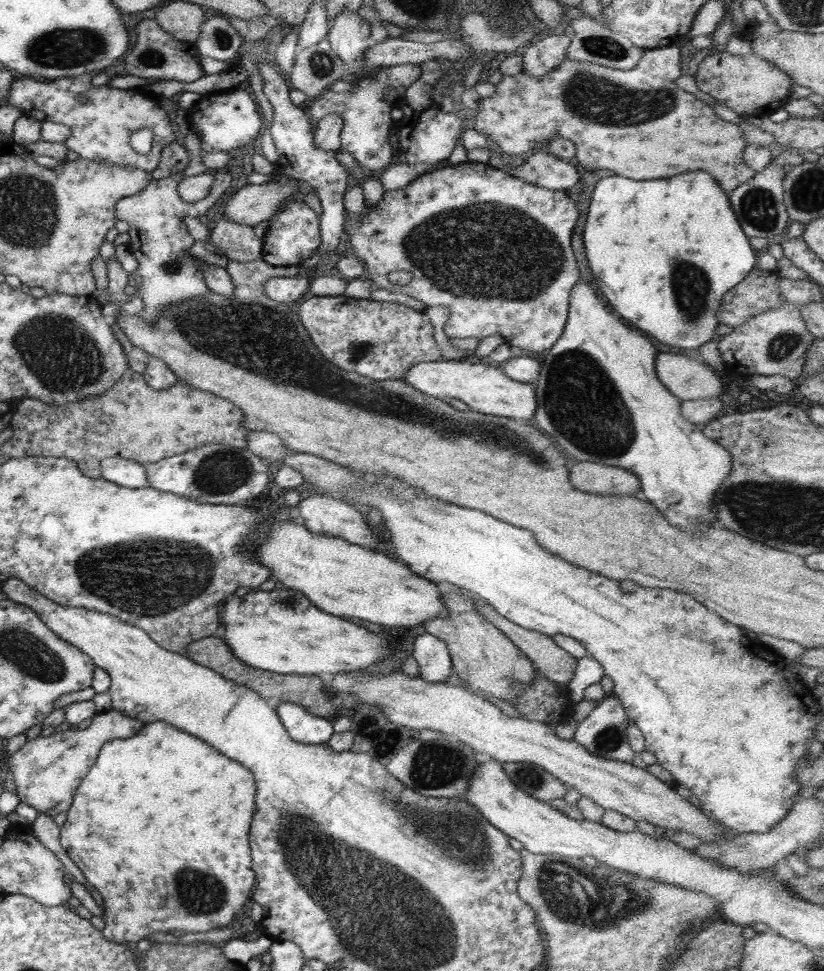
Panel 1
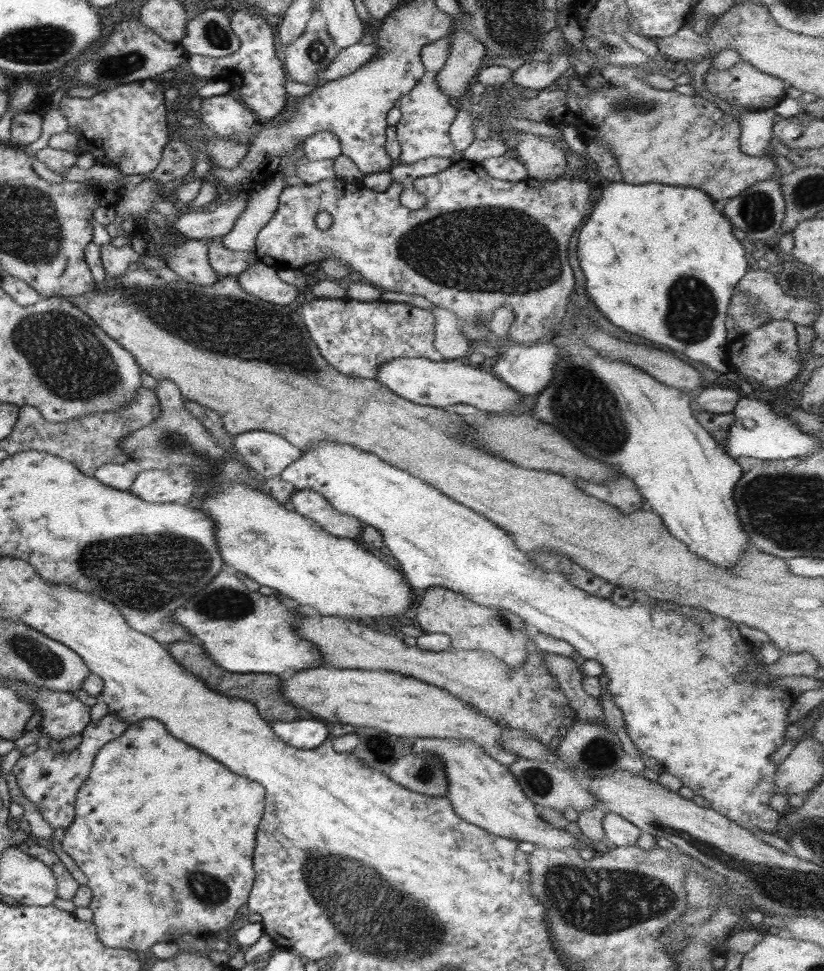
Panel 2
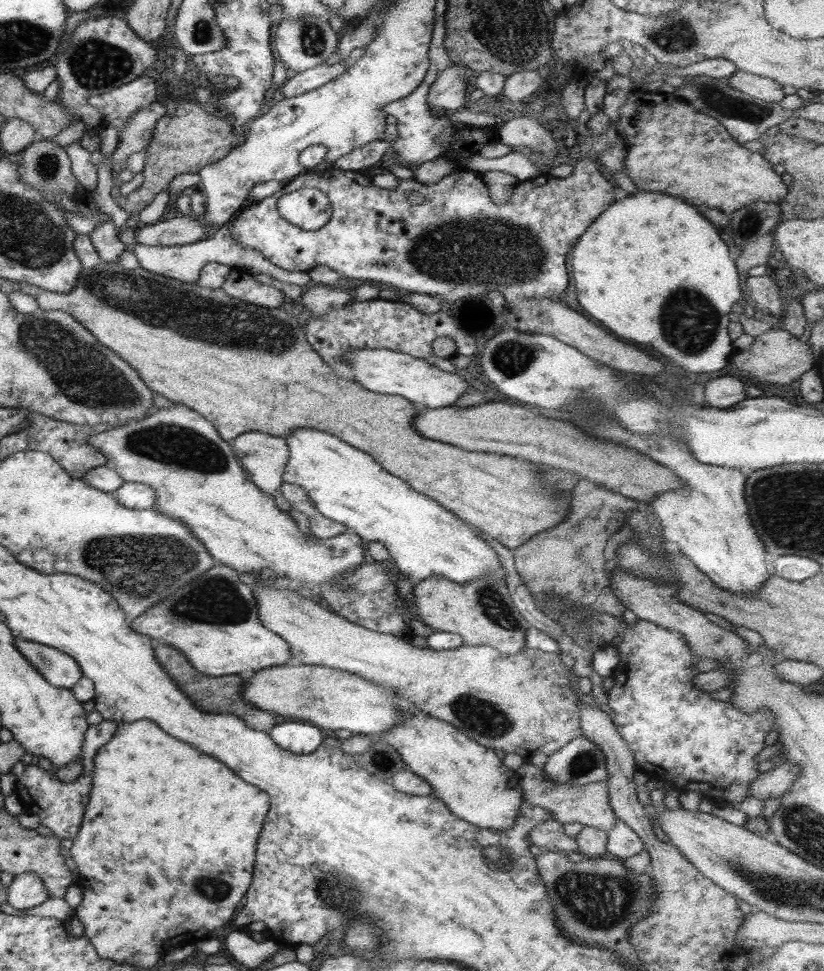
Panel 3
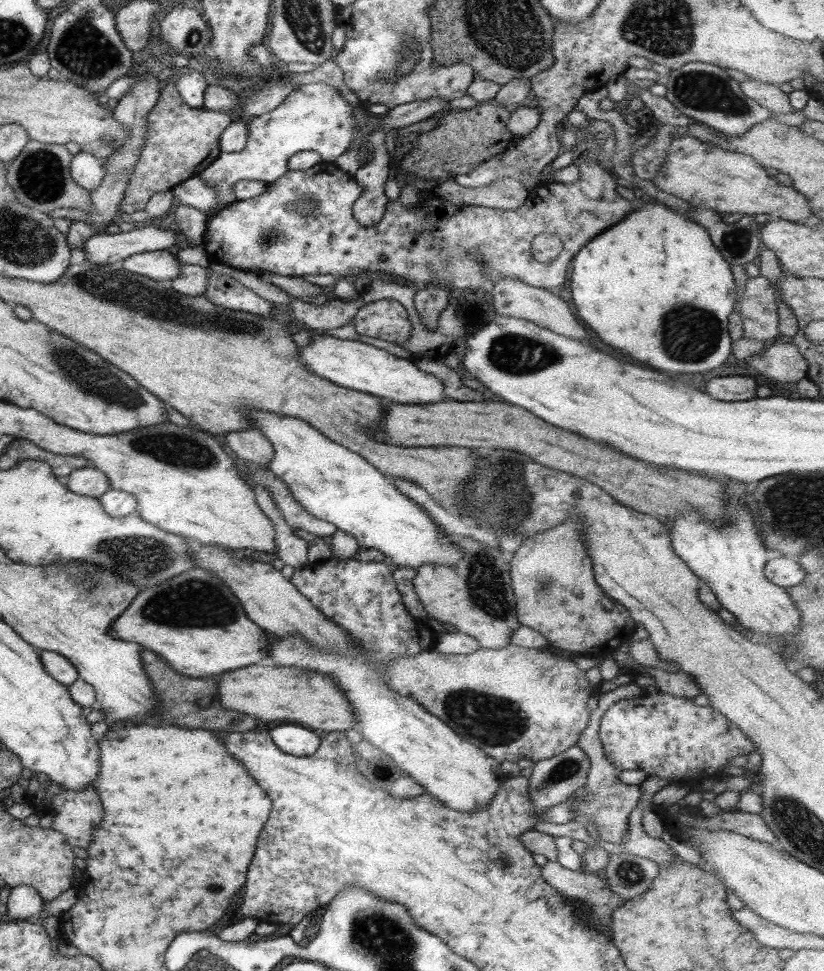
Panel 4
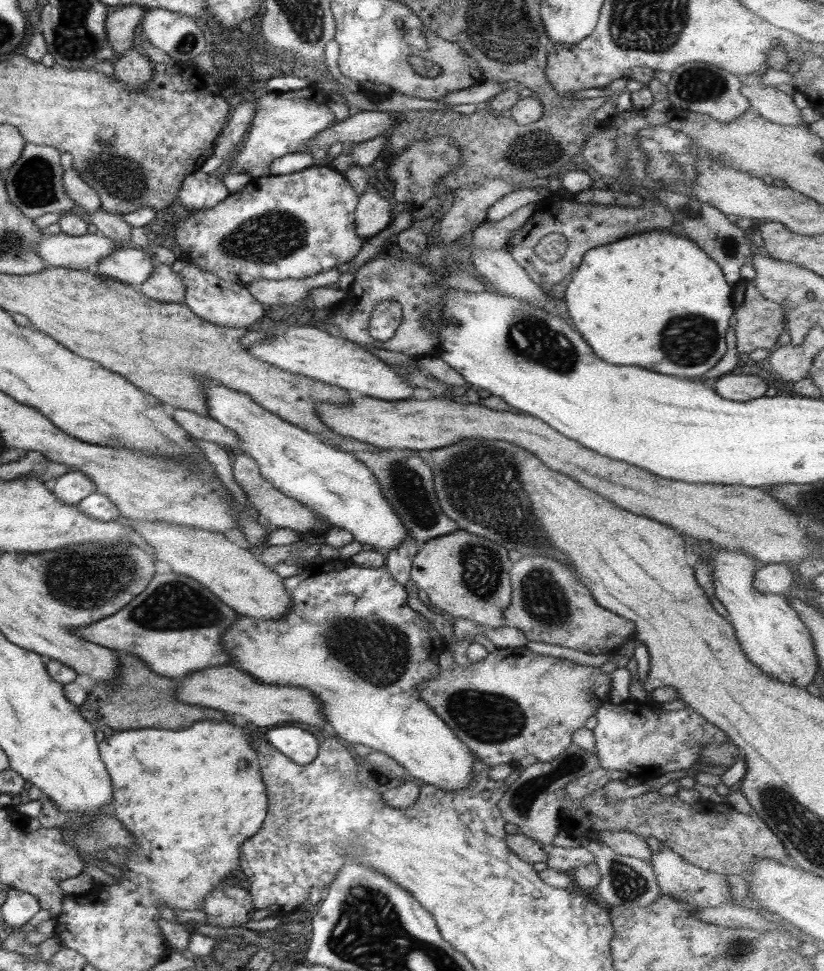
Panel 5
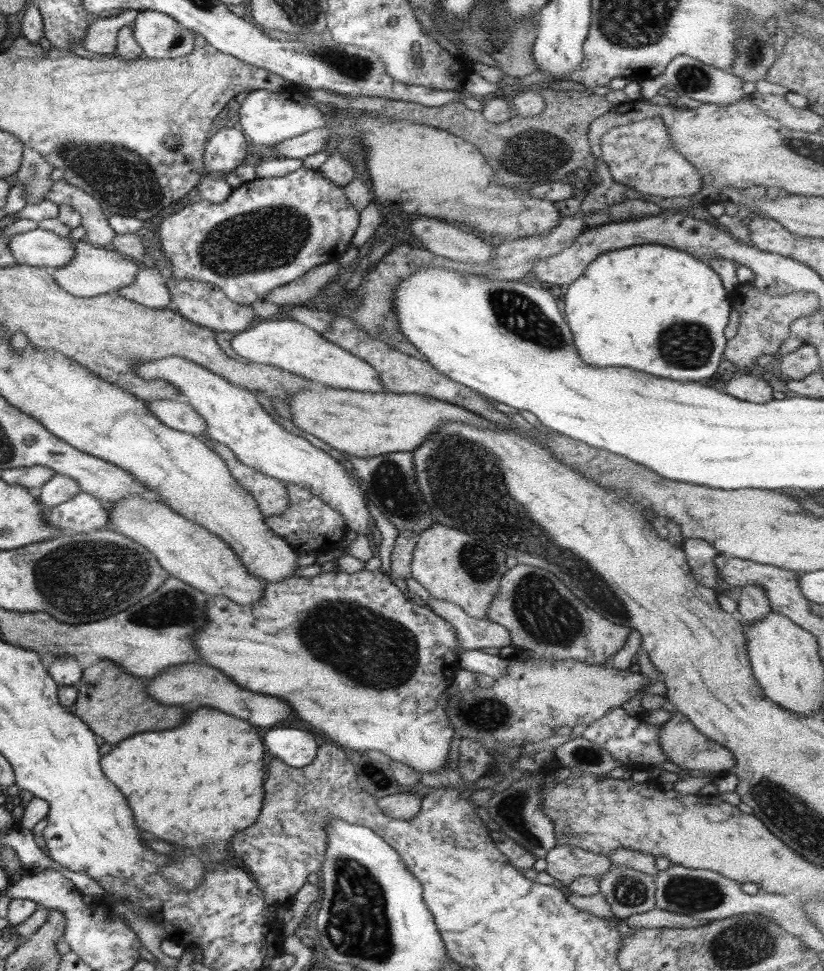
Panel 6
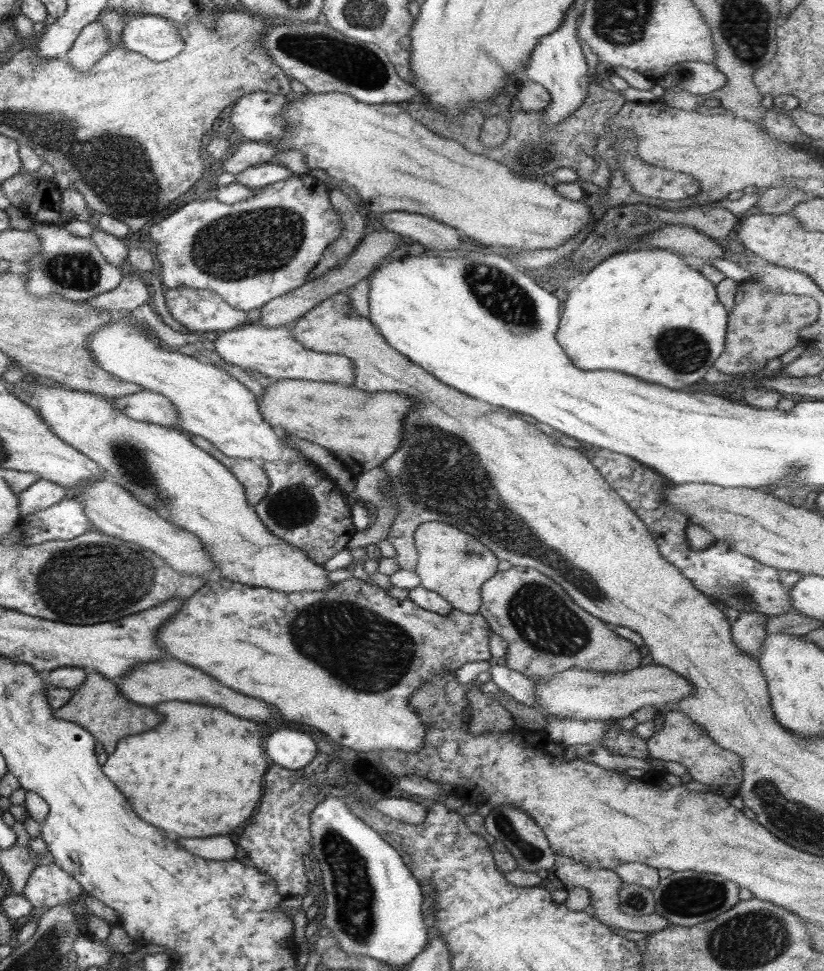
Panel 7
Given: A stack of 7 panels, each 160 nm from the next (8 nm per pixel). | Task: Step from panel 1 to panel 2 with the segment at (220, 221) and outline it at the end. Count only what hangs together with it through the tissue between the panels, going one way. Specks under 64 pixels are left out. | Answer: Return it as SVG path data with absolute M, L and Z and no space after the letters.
M221 237L208 238L206 248L210 266L217 272L220 280L227 276L237 276L249 266L260 262L257 260L255 251L232 251L222 245Z

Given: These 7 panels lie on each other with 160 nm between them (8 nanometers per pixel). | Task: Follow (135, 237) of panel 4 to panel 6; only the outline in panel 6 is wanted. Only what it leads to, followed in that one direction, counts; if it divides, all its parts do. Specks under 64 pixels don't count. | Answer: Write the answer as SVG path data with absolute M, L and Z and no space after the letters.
M35 228L12 235L9 249L18 265L56 268L64 266L75 255L74 241L53 231Z

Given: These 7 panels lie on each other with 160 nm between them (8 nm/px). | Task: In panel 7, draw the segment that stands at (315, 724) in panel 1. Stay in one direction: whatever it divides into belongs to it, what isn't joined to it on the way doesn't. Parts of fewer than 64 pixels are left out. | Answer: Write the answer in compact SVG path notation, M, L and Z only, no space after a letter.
M278 730L270 734L266 744L270 764L288 770L300 770L308 766L317 753L314 740L296 730Z

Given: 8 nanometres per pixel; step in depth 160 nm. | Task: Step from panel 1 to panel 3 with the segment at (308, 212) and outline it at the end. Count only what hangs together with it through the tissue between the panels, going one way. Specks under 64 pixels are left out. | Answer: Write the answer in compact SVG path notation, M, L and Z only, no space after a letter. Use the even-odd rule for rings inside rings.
M584 159L578 161L573 168L572 174L568 178L556 178L550 174L541 174L536 178L531 178L526 181L519 181L514 187L508 202L496 203L490 198L489 186L483 181L483 174L478 171L471 170L466 167L458 166L450 174L441 178L438 182L422 183L418 182L415 178L404 179L399 181L399 185L394 190L384 190L373 185L371 177L366 177L362 172L342 170L335 167L334 164L329 168L323 170L323 173L316 176L313 169L304 170L298 176L295 176L289 183L284 184L280 191L271 196L265 197L256 203L252 203L244 210L235 213L233 220L233 227L231 234L240 242L242 247L248 249L255 249L262 253L264 258L267 258L272 264L294 272L300 270L302 272L309 271L316 265L329 266L335 270L342 277L362 279L364 282L379 284L382 287L390 287L394 289L402 289L410 291L411 293L429 294L439 300L444 298L444 301L456 302L459 298L476 297L477 294L492 291L498 291L503 294L503 297L508 303L517 305L522 299L539 299L549 298L552 300L560 299L558 294L562 294L570 282L568 277L568 270L566 269L566 255L570 250L573 250L574 245L578 243L578 239L584 234L584 231L590 226L596 218L598 218L610 205L616 200L616 192L614 192L615 185L610 183L598 169L598 162L592 159ZM299 188L318 188L326 196L328 196L333 212L330 220L316 231L302 230L299 226L288 222L285 218L278 213L275 202L284 194L294 192ZM409 192L417 192L423 195L424 202L422 204L411 205L408 200Z

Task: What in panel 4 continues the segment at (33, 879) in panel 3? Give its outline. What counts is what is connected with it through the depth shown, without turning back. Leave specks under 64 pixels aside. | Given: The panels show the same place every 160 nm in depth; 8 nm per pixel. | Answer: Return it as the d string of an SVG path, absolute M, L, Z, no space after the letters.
M33 886L12 887L7 901L7 914L10 918L27 920L43 910L45 900Z

